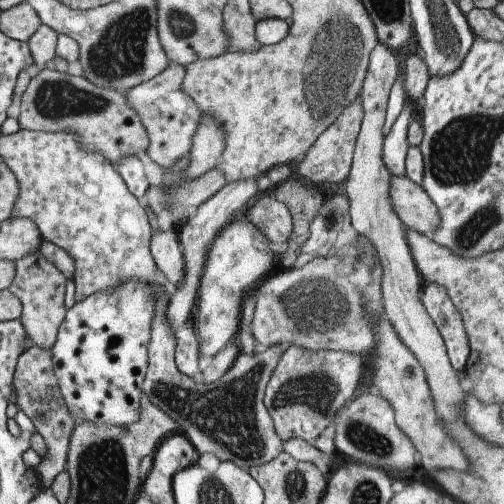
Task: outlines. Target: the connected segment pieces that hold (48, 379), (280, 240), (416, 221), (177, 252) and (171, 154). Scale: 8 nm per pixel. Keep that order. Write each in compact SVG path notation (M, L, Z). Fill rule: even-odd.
M34 344L24 349L18 357L13 374L13 390L17 398L15 404L32 421L46 443L46 454L41 457L41 461L34 468L44 488L50 487L56 475L65 470L69 438L76 427L75 418L68 410L58 384L53 369L51 350L42 350Z
M264 196L258 200L256 204L249 210L248 216L250 222L254 223L265 236L267 241L271 243L274 248L282 248L286 246L288 239L293 234L293 218L288 207L281 203L274 196Z
M406 176L391 177L391 203L406 230L430 236L440 224L438 207L421 185Z
M177 228L165 232L154 231L151 236L151 253L161 277L176 286L184 280L185 258L183 250L180 249L180 241Z
M169 60L169 65L158 76L124 92L129 105L136 109L145 126L149 140L148 156L166 170L189 154L192 135L202 116L199 106L182 90L184 75L185 66Z

